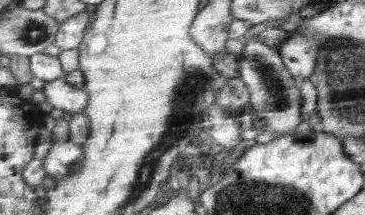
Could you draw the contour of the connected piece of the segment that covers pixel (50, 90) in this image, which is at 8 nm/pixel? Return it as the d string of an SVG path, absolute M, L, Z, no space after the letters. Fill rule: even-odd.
M65 78L46 83L43 92L53 107L73 115L85 112L90 104L89 93L67 83Z

